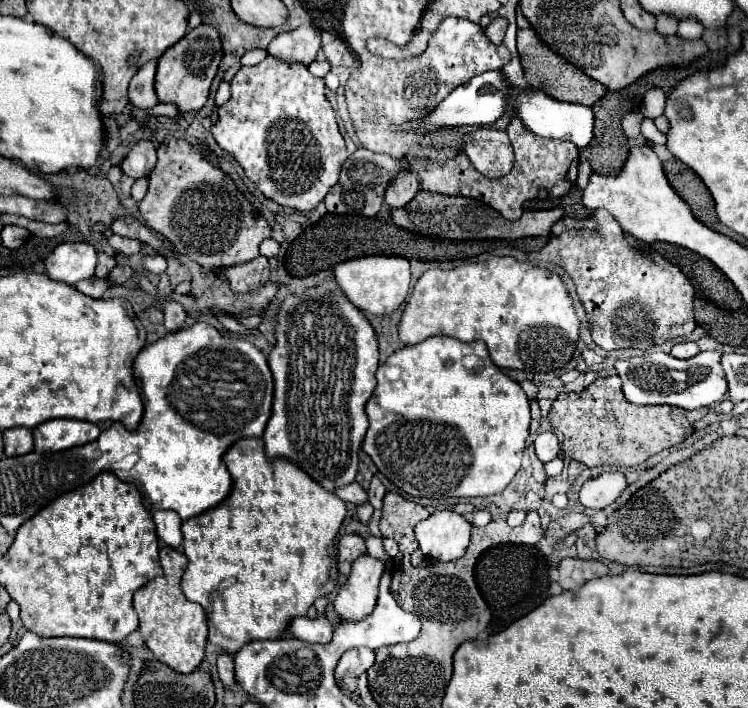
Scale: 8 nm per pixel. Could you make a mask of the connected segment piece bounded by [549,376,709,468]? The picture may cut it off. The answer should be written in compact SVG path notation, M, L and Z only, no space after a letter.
M607 376L607 378L597 378L593 384L583 388L581 392L563 392L555 398L551 412L549 412L549 422L553 428L563 432L563 452L567 454L569 460L581 462L587 468L593 466L639 466L653 454L681 444L687 436L693 434L693 424L701 420L707 414L709 408L699 408L699 410L681 410L673 406L635 406L629 404L621 392L621 380L619 376Z

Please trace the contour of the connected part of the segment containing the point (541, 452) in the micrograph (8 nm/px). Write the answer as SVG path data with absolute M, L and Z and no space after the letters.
M553 432L539 434L533 442L533 448L535 448L535 454L541 462L549 462L549 460L559 456L559 440Z

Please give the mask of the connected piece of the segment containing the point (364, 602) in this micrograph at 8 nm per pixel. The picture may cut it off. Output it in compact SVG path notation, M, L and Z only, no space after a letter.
M361 556L353 562L351 576L345 586L341 586L333 606L339 618L343 620L363 620L373 612L377 604L377 588L385 564L371 556Z

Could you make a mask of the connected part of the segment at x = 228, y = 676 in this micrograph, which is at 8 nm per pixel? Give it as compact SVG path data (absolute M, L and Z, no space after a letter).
M221 654L217 660L217 672L219 672L219 678L225 684L225 688L229 688L231 692L237 692L237 688L235 688L237 682L235 682L235 674L233 674L233 656Z

